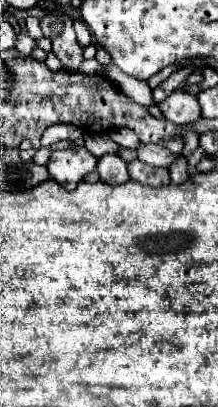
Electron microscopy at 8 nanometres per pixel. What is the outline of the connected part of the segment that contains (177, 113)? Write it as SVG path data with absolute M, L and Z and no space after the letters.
M172 92L158 108L164 118L174 124L190 124L200 118L200 104L196 96L190 96L188 92Z

